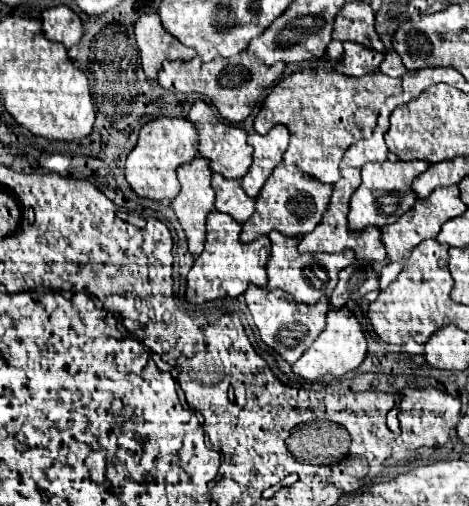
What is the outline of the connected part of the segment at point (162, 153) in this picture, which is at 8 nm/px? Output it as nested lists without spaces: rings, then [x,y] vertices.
[[[160,117],[140,129],[138,143],[126,159],[126,181],[140,195],[154,201],[172,201],[180,193],[176,169],[198,155],[198,131],[188,119]]]

